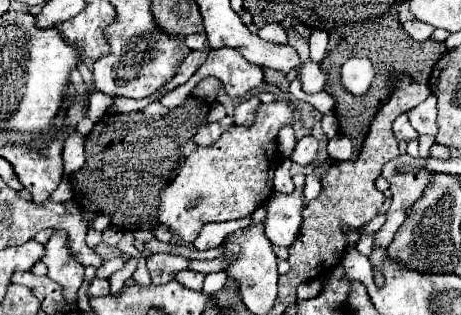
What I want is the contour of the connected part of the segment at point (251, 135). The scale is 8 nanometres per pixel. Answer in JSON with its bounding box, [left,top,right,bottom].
[158,103,294,245]

